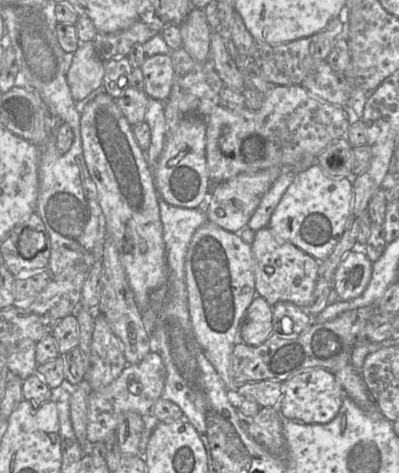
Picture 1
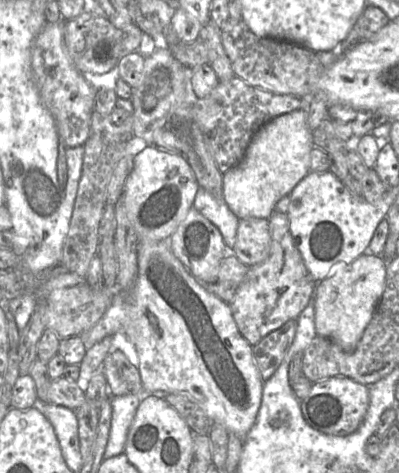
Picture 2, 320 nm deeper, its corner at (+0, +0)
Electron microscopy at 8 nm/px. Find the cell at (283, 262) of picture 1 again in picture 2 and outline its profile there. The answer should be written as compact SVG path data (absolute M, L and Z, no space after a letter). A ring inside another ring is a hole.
M266 218L239 219L233 253L243 264L262 262L270 252L271 236Z

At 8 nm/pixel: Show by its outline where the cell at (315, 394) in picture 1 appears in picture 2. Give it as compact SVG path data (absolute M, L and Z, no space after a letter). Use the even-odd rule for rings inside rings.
M331 377L313 383L308 396L300 402L302 416L312 428L336 436L346 436L356 431L368 407L368 386L347 377Z

